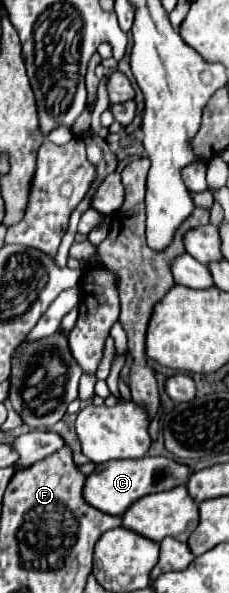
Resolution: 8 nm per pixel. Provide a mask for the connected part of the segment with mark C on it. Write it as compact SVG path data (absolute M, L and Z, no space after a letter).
M139 457L139 459L117 459L111 463L101 463L97 469L87 477L83 497L87 503L97 507L109 515L123 515L135 501L145 495L171 491L179 485L185 485L191 477L191 467L177 463L169 457Z

